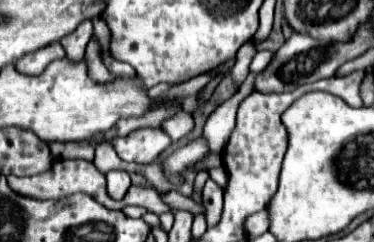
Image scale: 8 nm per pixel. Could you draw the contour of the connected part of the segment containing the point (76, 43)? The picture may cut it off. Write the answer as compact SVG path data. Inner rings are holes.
M84 20L76 32L68 34L68 38L62 38L62 46L66 50L66 56L68 58L76 58L76 62L80 60L80 56L84 56L84 50L86 50L86 44L88 40L92 38L92 32L94 32L94 26L90 20Z

